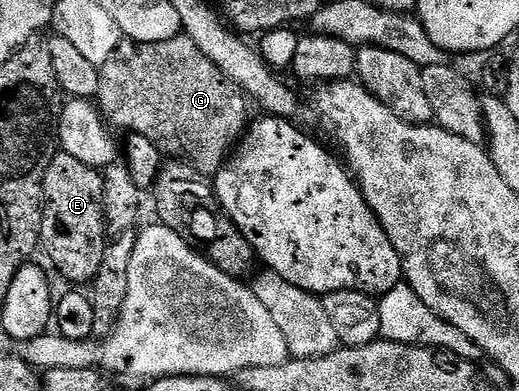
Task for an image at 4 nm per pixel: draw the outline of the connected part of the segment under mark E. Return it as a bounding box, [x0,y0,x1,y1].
[40,151,107,286]

